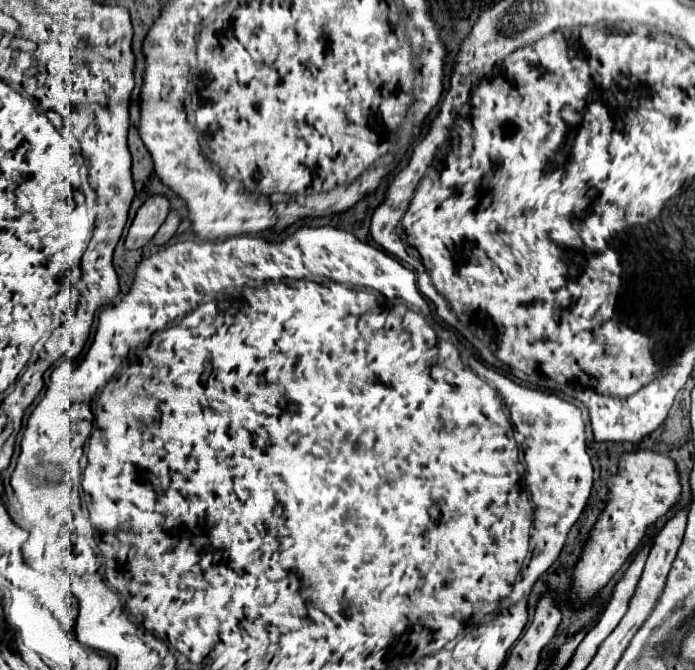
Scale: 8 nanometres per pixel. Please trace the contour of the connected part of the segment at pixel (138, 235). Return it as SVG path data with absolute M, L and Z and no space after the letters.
M152 194L136 212L136 218L126 236L126 248L136 250L154 238L170 212L170 202L164 194Z

